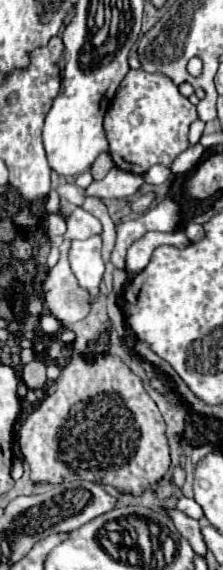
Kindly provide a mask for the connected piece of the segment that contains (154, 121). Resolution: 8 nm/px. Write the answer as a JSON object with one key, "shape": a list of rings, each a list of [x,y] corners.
{"shape":[[[130,69],[104,117],[104,131],[110,143],[108,153],[116,167],[136,175],[144,175],[156,163],[170,167],[188,149],[188,129],[196,119],[196,105],[180,95],[178,87],[166,75]]]}

